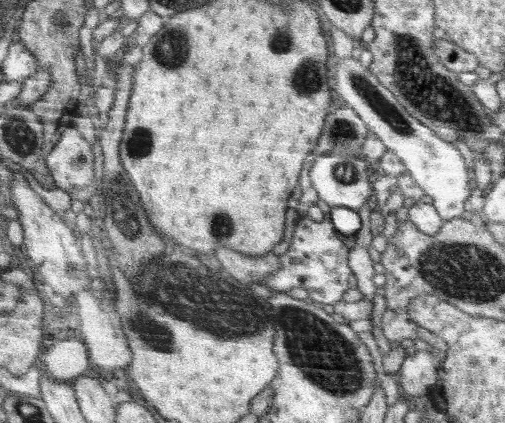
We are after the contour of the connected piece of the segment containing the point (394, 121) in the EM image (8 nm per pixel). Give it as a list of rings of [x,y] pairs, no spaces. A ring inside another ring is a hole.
[[[335,57],[333,63],[333,90],[337,96],[351,106],[365,122],[371,133],[383,142],[386,149],[392,150],[405,164],[405,170],[413,181],[433,198],[432,205],[439,216],[448,221],[461,216],[471,198],[468,168],[463,156],[453,143],[441,140],[436,132],[413,118],[403,105],[375,77],[369,67],[353,58]]]

